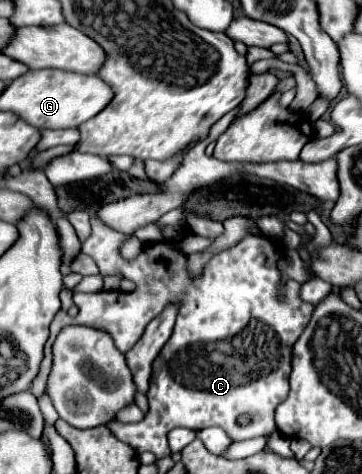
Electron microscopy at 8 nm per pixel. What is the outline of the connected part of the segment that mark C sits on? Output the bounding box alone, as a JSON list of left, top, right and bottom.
[31,220,313,458]

